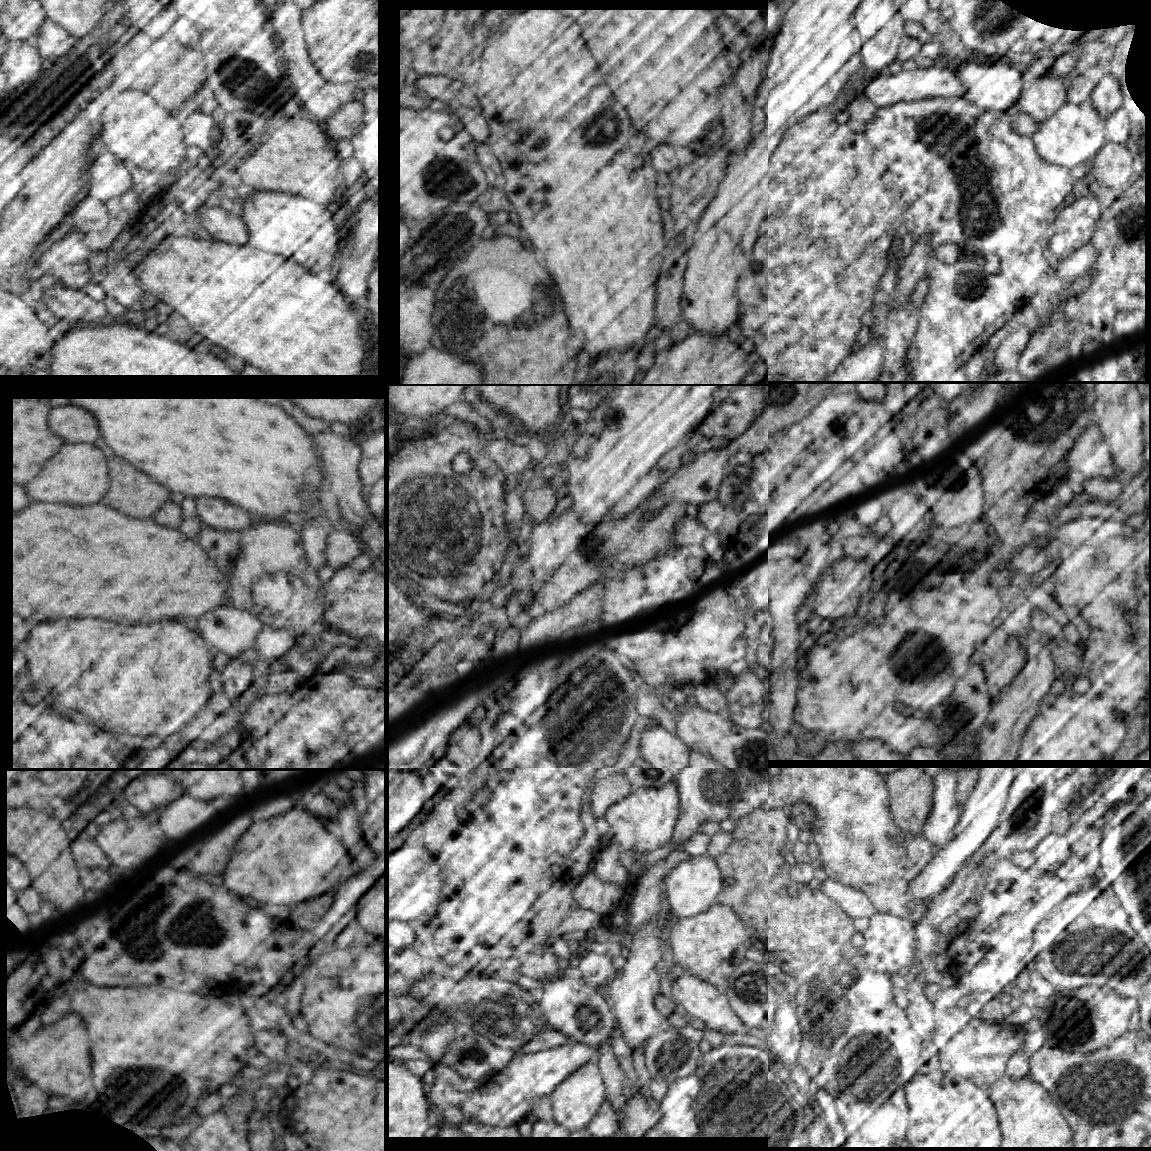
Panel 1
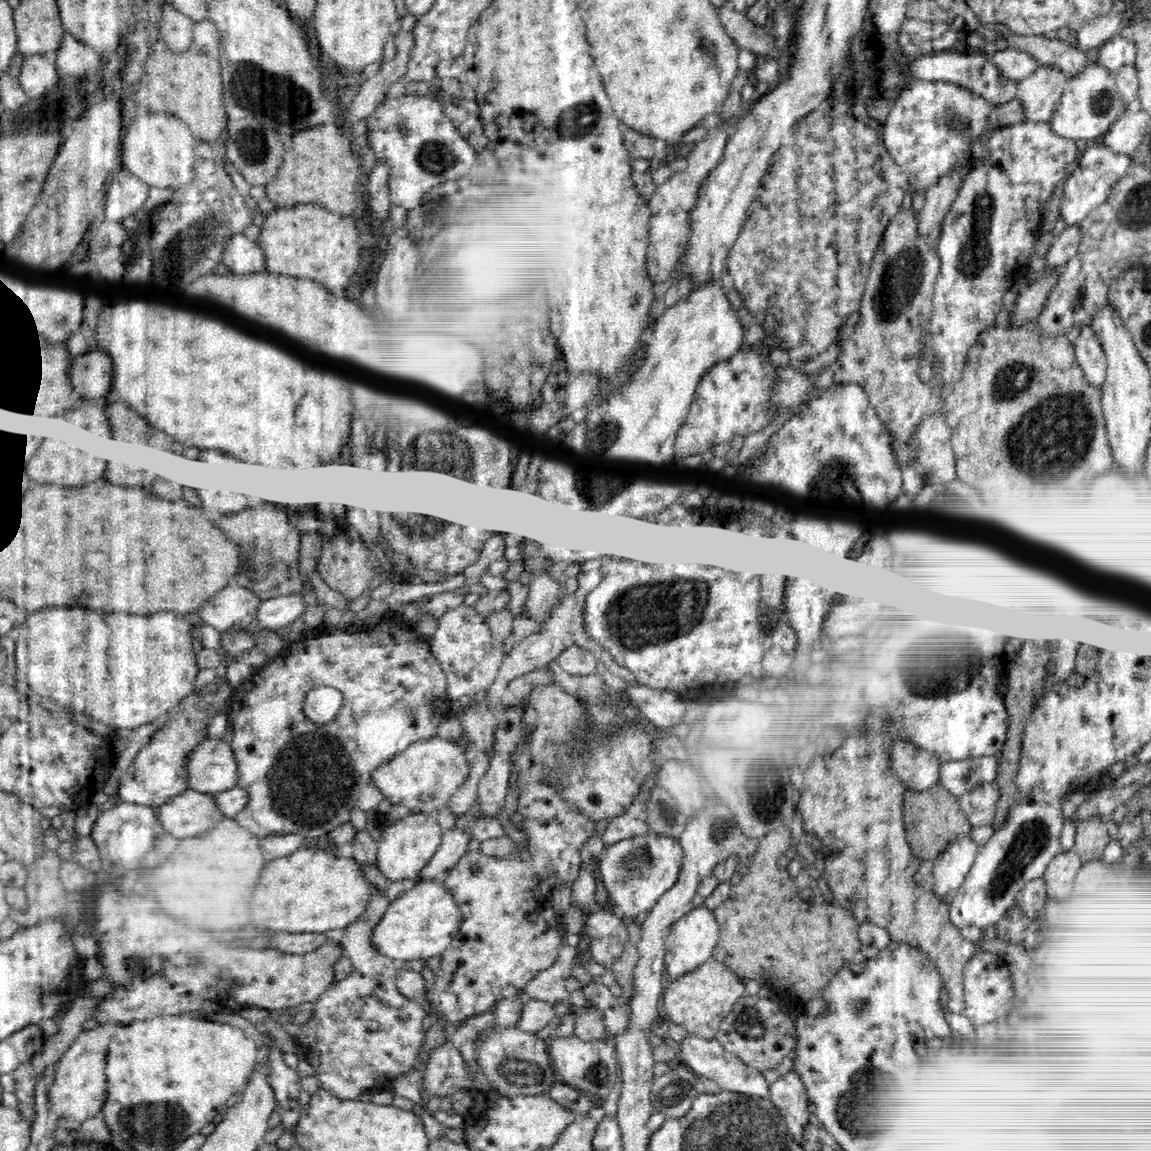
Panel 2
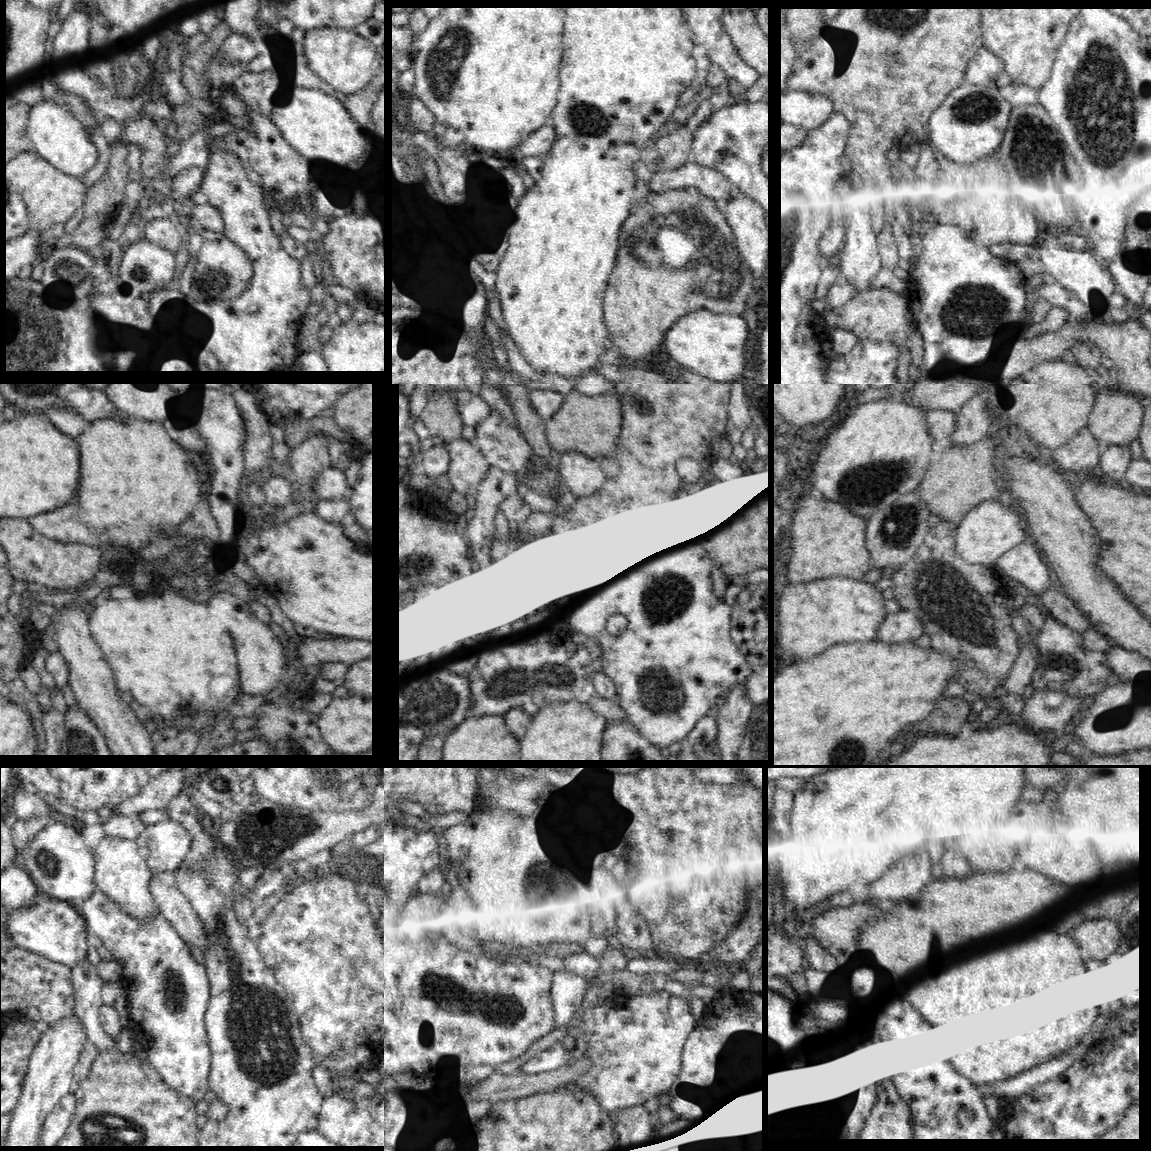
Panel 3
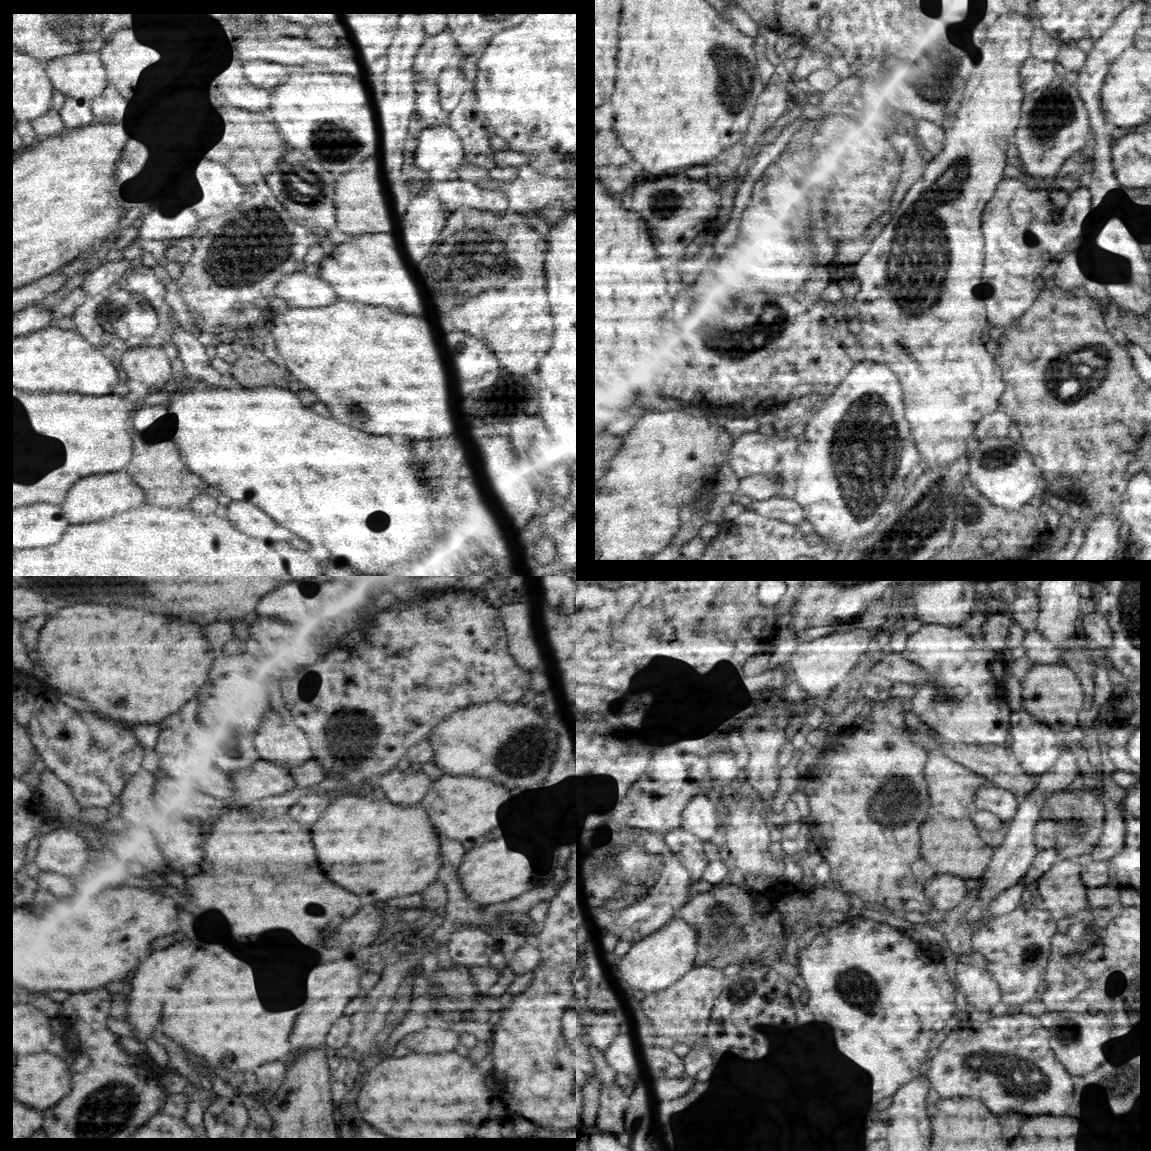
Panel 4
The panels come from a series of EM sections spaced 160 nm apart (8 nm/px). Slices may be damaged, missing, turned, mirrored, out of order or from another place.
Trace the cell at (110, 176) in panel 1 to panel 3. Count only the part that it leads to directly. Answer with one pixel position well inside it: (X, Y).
(1023, 565)

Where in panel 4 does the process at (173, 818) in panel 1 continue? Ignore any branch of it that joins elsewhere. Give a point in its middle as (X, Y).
(267, 780)

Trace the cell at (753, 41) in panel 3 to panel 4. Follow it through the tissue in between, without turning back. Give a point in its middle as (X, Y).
(439, 52)

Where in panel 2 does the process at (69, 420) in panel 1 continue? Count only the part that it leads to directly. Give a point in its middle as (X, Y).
(93, 376)

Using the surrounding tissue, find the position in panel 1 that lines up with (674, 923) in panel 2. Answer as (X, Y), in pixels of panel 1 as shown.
(678, 881)

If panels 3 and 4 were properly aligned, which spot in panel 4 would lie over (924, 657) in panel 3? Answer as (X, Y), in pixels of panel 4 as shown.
(260, 305)

